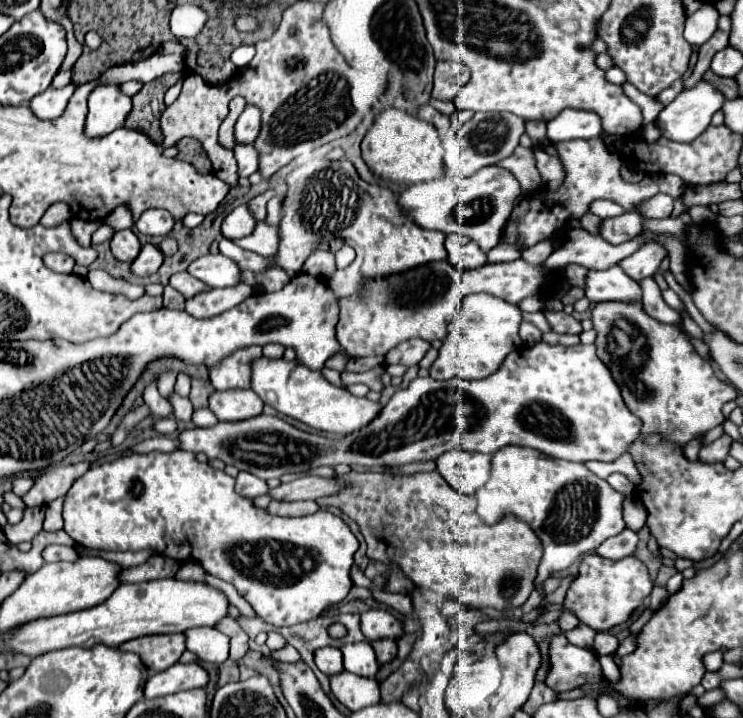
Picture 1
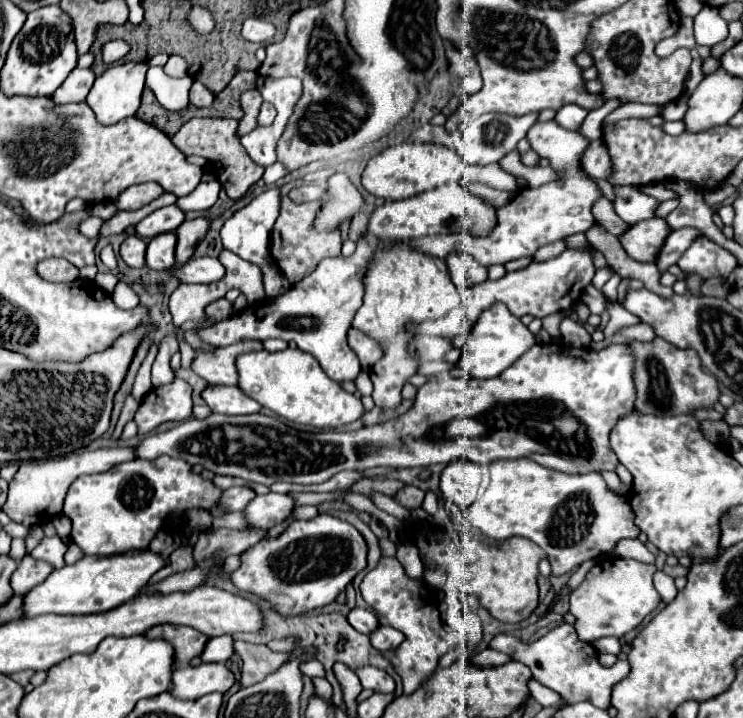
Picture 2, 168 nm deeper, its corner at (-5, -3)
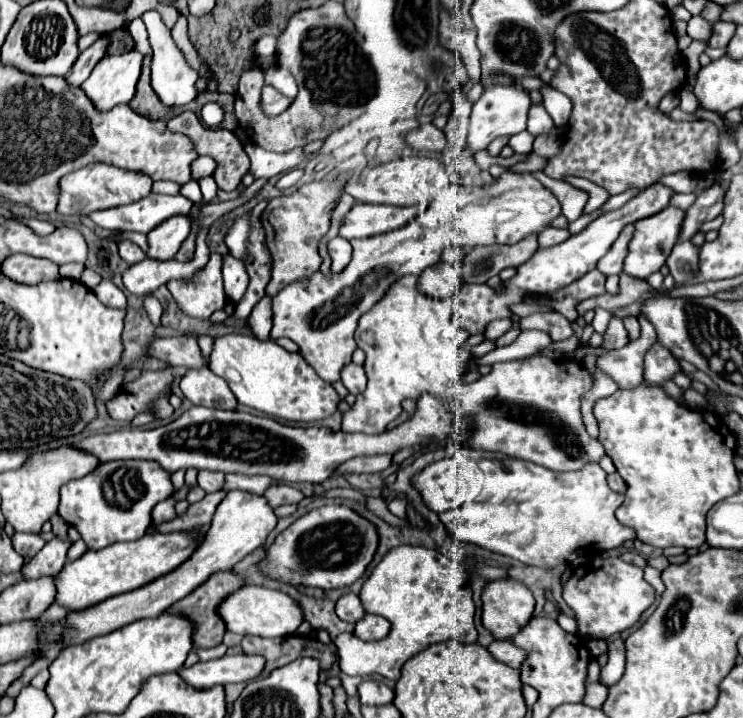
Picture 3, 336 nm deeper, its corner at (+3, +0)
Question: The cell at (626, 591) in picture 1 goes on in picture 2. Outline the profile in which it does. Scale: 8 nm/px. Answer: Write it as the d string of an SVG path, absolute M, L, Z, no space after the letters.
M611 557L599 561L571 593L571 613L575 615L575 631L581 641L593 643L601 637L623 637L635 629L659 603L661 597L653 587L653 565L635 559Z

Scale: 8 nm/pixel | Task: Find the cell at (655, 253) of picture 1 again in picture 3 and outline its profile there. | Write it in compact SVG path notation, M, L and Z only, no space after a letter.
M711 186L699 192L695 204L685 212L685 220L679 232L679 242L691 240L699 232L703 222L713 220L723 212L723 194L725 190L721 186Z

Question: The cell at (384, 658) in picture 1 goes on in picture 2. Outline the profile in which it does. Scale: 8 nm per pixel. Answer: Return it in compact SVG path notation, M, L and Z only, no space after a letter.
M379 625L371 635L371 645L379 651L389 651L389 649L395 649L397 645L403 643L405 635L399 631L399 629L393 629L389 625Z

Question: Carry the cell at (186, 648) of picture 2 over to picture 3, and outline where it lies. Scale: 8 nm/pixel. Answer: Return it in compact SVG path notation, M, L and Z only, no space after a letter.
M217 572L213 574L205 584L201 584L197 590L193 590L189 596L185 596L183 600L175 602L171 608L167 608L169 614L173 616L183 616L187 620L191 620L195 624L195 632L193 632L193 648L211 648L211 646L217 646L221 640L223 640L223 634L225 634L225 624L223 620L217 616L217 604L227 596L231 594L233 590L241 588L241 580L233 574L233 572Z

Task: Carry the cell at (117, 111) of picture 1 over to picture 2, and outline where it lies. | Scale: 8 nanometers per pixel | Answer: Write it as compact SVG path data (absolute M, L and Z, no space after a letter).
M127 61L123 65L111 67L109 71L105 71L101 77L95 79L89 95L87 95L87 103L89 107L95 111L97 121L103 125L113 125L125 117L135 115L135 111L141 105L141 93L145 87L145 73L149 69L149 63L145 61Z

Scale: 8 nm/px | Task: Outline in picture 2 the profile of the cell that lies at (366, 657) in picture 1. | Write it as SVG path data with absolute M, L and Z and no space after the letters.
M361 667L357 669L357 677L363 685L363 689L371 689L375 693L393 693L395 681L377 667Z

